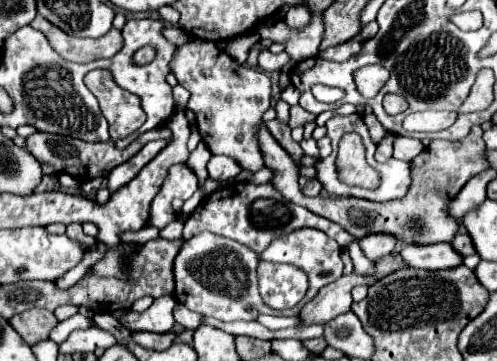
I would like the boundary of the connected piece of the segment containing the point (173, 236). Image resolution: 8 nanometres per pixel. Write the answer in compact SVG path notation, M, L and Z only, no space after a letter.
M173 220L165 228L159 230L159 236L167 238L167 240L179 240L181 238L181 230L183 230L183 222L181 220Z

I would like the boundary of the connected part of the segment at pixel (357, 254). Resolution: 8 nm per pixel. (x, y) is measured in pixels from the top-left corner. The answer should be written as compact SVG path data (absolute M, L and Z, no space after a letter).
M355 242L355 246L351 246L349 254L351 254L351 260L353 260L353 268L355 268L353 272L355 272L355 274L359 274L359 276L373 276L373 274L375 274L377 262L375 262L375 260L369 260L369 258L363 254L363 250L359 248L357 242Z

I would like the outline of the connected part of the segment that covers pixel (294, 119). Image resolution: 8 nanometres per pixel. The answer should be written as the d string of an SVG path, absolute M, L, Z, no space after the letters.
M293 106L293 108L291 108L289 126L291 126L291 128L295 128L295 126L303 126L305 122L309 122L309 120L313 120L313 118L315 118L315 116L313 116L311 112L307 112L307 110L303 110L303 108Z

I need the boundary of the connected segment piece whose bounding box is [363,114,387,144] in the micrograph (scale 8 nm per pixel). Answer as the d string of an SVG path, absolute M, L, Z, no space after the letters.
M365 114L363 116L363 120L365 120L365 124L367 124L367 128L369 128L369 134L371 134L371 140L373 140L373 144L379 144L385 136L387 136L387 130L383 130L383 126L381 126L381 122L373 116L373 114Z

